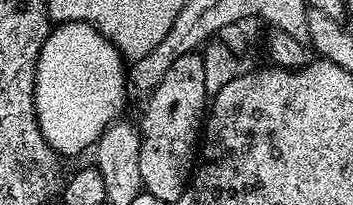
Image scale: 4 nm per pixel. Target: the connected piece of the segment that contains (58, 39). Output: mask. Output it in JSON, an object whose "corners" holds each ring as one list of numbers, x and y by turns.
{"corners":[[61,23,52,26,51,30,47,32,47,40,41,45,39,56,35,62,35,120,39,122,43,139,60,156,79,155,86,147,87,150,94,148,95,144,99,142,99,138,102,137,104,129,110,127,122,116,119,114,122,113,123,106,127,103,127,91,129,92,129,71,125,66,125,60,115,46,96,27,88,23]]}

